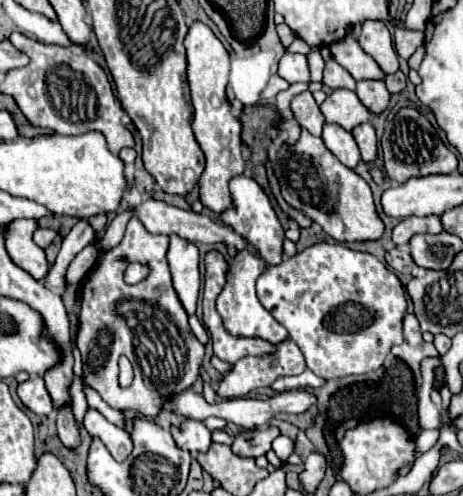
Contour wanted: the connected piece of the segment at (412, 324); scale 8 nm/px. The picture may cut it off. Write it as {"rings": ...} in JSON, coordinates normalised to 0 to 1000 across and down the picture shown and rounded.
{"rings":[[[879,631],[875,647],[870,647],[870,663],[875,663],[875,688],[866,696],[853,696],[844,704],[844,712],[862,724],[870,724],[888,748],[896,752],[896,776],[905,780],[909,776],[909,756],[905,756],[905,732],[918,724],[918,720],[948,720],[944,704],[935,700],[935,692],[918,692],[914,688],[914,675],[909,675],[909,663],[905,663],[905,647],[901,639],[892,639],[888,631]]]}

